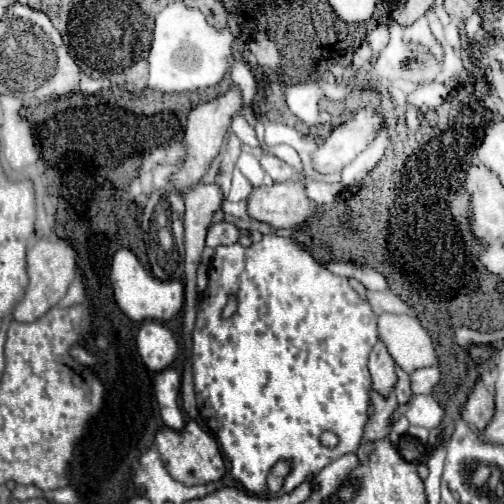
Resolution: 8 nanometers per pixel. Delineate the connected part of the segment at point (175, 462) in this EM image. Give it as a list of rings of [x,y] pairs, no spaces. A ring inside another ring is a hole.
[[[188,420],[186,426],[182,428],[182,432],[176,432],[176,430],[170,430],[170,428],[158,430],[152,446],[158,450],[164,466],[166,466],[166,472],[174,480],[182,482],[184,486],[216,482],[224,474],[224,458],[218,450],[216,440],[210,434],[206,434],[194,420]]]

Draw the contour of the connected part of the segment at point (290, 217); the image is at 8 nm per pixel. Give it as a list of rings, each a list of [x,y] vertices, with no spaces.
[[[300,182],[258,186],[248,196],[248,214],[272,228],[298,228],[314,212]]]

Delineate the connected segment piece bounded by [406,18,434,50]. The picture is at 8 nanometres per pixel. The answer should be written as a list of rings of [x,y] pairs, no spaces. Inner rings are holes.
[[[420,18],[418,22],[414,22],[412,26],[406,28],[406,40],[418,40],[420,44],[428,46],[428,50],[430,50],[430,46],[434,44],[434,40],[430,40],[428,34],[430,34],[430,28],[428,28],[428,22],[424,18]]]

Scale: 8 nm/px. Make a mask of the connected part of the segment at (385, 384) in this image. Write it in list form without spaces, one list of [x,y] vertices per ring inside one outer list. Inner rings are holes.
[[[376,342],[376,346],[372,348],[368,370],[370,370],[370,376],[372,376],[372,390],[378,392],[380,396],[388,398],[388,394],[396,386],[398,376],[396,376],[396,364],[388,356],[388,350],[384,348],[384,344]]]

